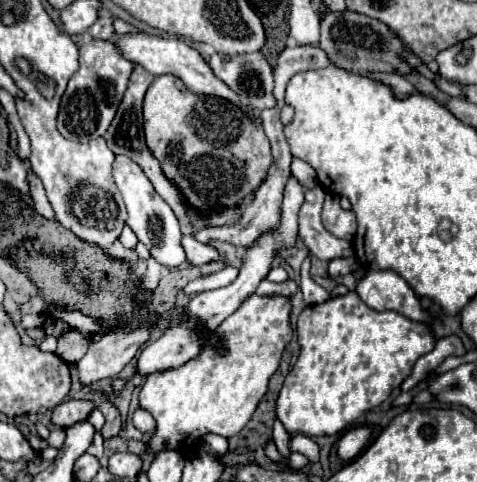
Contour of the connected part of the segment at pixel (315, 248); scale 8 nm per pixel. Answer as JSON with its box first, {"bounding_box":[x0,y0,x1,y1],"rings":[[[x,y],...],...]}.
{"bounding_box":[298,186,352,262],"rings":[[[320,186],[310,188],[306,192],[304,204],[298,214],[298,224],[300,224],[298,236],[304,240],[308,250],[320,260],[328,262],[334,258],[348,258],[352,244],[348,240],[340,240],[340,238],[332,236],[322,226],[320,214],[322,214],[322,206],[324,206],[324,196],[326,196],[326,192]]]}

